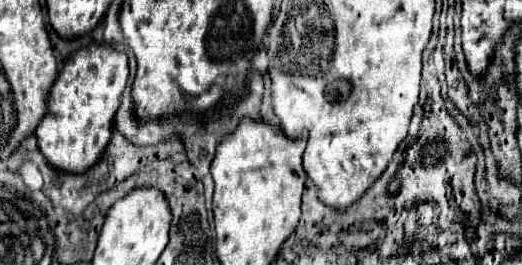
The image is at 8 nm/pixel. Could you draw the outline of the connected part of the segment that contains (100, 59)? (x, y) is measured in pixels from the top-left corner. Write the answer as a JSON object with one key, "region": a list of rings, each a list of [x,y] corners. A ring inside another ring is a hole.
{"region":[[[90,42],[68,56],[62,72],[50,88],[48,112],[34,132],[40,152],[54,168],[78,174],[96,164],[112,136],[112,122],[120,108],[126,80],[126,54],[112,46]]]}

